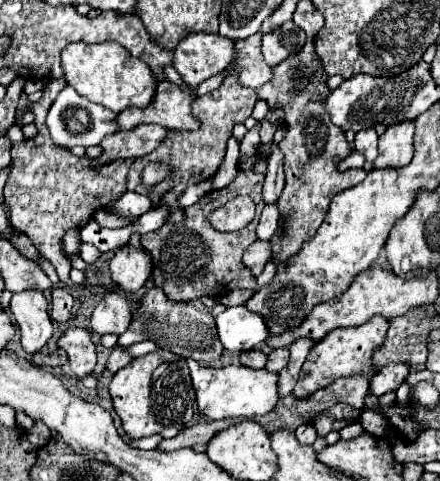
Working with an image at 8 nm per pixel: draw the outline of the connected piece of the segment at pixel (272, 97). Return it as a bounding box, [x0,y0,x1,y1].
[257,39,367,265]

